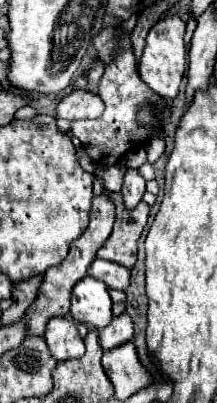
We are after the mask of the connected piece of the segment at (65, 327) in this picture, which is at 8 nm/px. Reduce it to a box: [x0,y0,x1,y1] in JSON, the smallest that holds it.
[45,316,85,362]

